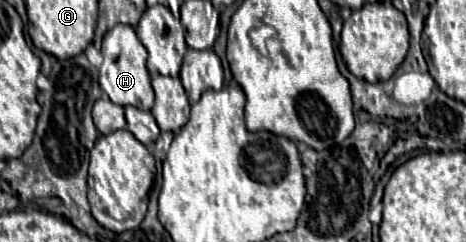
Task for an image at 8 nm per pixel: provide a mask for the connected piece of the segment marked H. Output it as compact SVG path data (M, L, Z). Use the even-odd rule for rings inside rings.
M117 24L115 28L111 28L103 38L101 54L103 54L103 64L99 68L99 84L101 90L109 96L109 100L119 106L135 106L141 110L151 110L155 94L145 66L147 60L145 46L139 42L135 28L129 28L129 24Z

